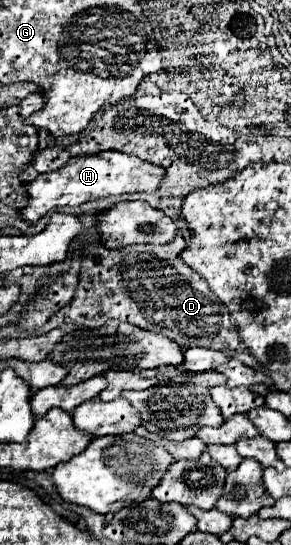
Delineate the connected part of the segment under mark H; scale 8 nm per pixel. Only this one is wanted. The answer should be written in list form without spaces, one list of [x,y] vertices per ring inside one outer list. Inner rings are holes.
[[[104,151],[98,155],[78,155],[70,159],[62,169],[42,173],[34,181],[26,183],[28,205],[20,213],[24,221],[36,223],[54,207],[66,207],[66,205],[76,207],[100,197],[112,197],[112,195],[134,193],[134,191],[156,193],[164,177],[166,177],[166,169],[162,169],[160,165],[150,165],[148,161],[142,161],[134,155],[126,155],[118,151]]]

